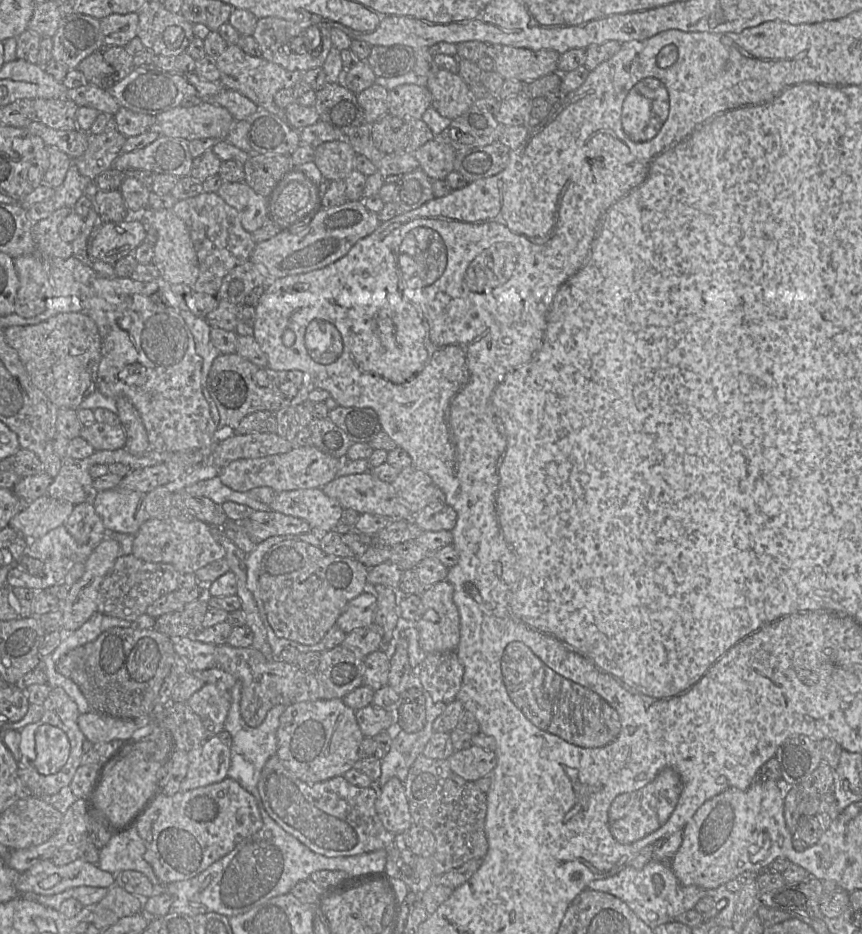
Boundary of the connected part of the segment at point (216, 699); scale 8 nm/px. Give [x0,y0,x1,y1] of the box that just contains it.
[187,683,230,738]

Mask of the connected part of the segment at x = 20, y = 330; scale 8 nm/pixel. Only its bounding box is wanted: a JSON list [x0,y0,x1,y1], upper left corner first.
[3,311,101,410]

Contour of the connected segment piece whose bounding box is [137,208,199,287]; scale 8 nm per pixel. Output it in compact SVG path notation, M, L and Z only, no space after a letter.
M147 208L137 215L146 226L154 227L158 238L153 246L152 264L159 271L161 281L165 285L186 284L193 287L199 274L198 258L185 222L172 210L155 210Z

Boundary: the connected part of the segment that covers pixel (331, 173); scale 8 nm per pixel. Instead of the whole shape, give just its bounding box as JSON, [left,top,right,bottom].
[314,138,357,180]

